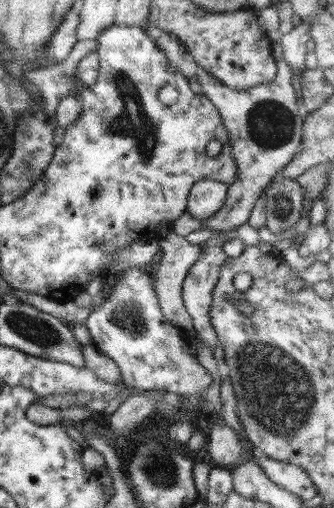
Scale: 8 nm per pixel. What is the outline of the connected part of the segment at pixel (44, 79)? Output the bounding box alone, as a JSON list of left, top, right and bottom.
[22,39,97,118]

